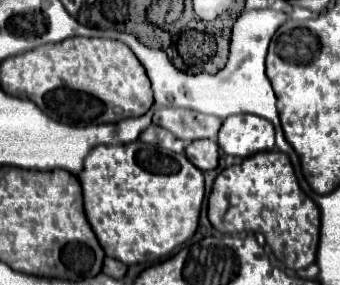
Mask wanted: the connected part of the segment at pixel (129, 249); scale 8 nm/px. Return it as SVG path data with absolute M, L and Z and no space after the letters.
M140 140L132 142L132 144L114 144L114 146L96 146L88 158L84 160L84 170L80 172L80 182L82 182L82 194L84 194L84 210L86 210L86 218L94 230L94 234L100 240L100 246L104 248L106 256L112 256L124 264L144 263L152 265L171 257L178 248L182 248L194 236L196 228L198 228L198 216L200 216L200 206L204 200L204 174L202 170L198 170L192 162L188 162L188 158L184 154L174 154L174 152L164 152L156 146L144 144Z

